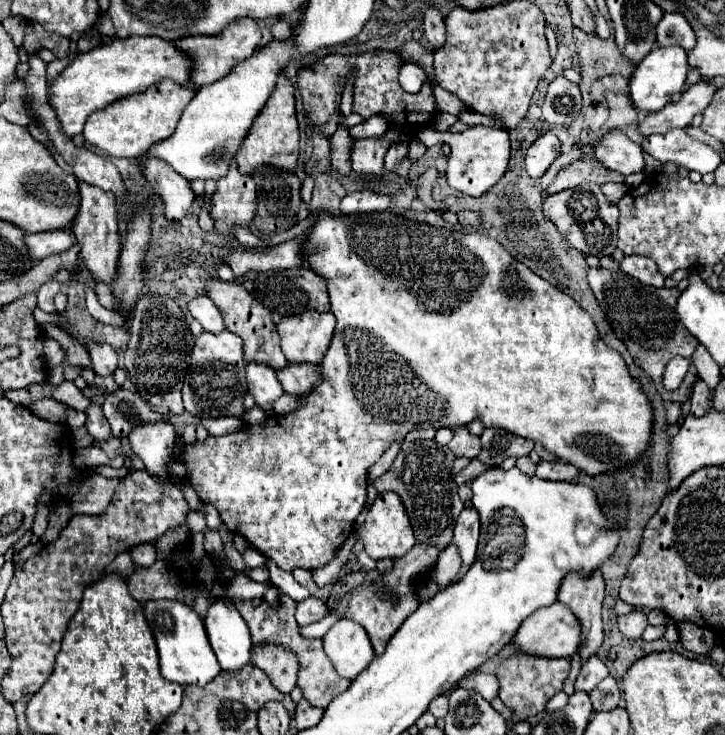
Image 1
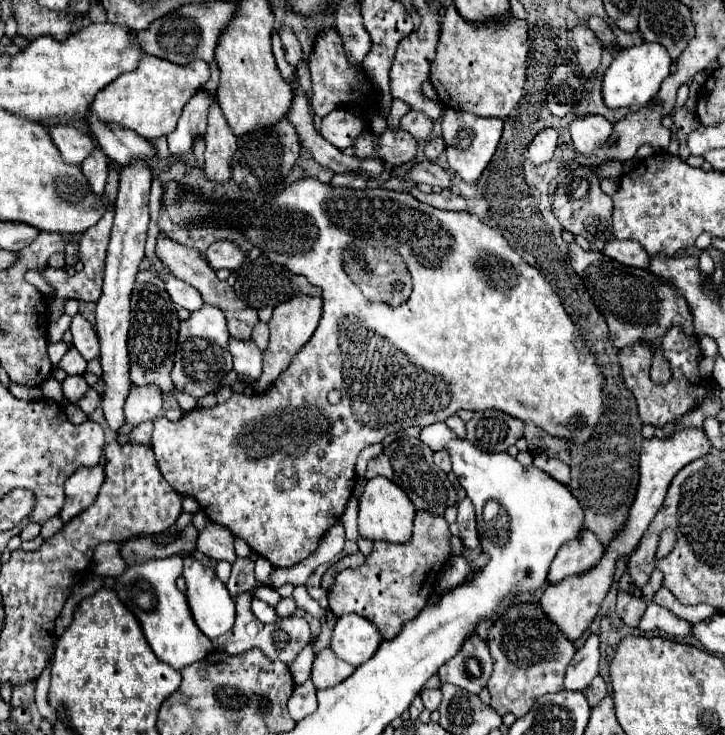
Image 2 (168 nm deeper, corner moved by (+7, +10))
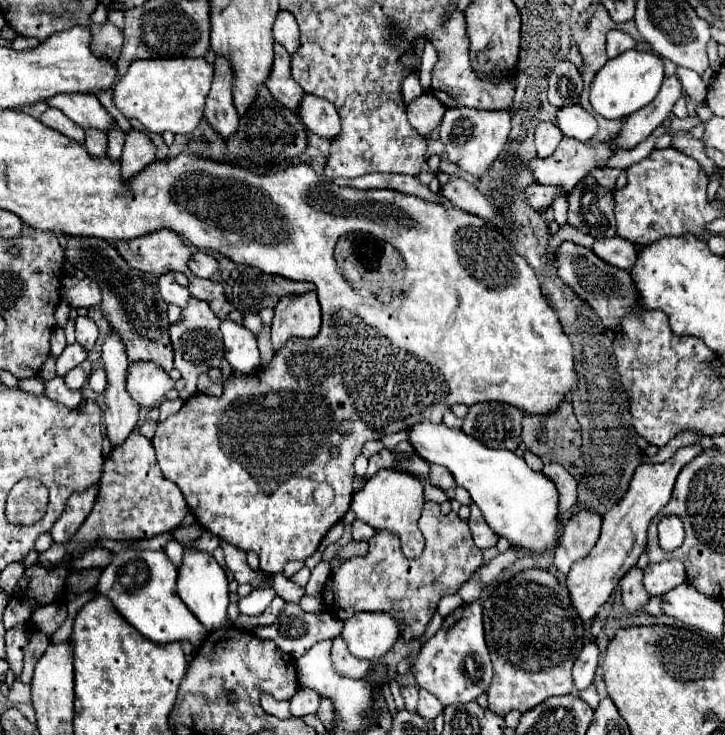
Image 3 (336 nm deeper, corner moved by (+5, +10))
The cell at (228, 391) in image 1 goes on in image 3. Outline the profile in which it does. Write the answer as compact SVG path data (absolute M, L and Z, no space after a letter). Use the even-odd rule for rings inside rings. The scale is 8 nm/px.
M190 299L190 305L182 309L182 319L170 327L170 339L174 347L174 365L186 381L186 389L180 391L180 397L186 401L196 393L196 383L202 373L208 373L212 367L218 367L224 359L224 341L220 333L220 319L214 315L210 305L200 299Z

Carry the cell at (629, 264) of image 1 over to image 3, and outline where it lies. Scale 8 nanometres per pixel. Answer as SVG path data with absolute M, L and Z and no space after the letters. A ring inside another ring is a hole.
M612 237L612 239L600 239L592 245L592 251L606 263L620 267L620 269L632 269L632 265L636 265L638 259L638 249L634 243L620 239L620 237Z

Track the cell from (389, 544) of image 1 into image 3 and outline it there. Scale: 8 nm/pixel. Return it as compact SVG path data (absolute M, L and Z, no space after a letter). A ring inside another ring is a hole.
M384 469L384 471L378 471L358 493L354 493L350 509L354 511L356 519L368 523L376 531L390 531L398 535L402 541L404 555L414 559L424 549L424 537L416 525L422 505L424 505L422 483L416 477L410 477L408 473L400 473L394 469L388 469L388 471Z

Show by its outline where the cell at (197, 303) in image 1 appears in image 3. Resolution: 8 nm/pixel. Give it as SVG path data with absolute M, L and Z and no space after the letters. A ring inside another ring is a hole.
M172 273L160 275L158 285L160 285L160 293L162 293L162 297L164 297L166 303L174 303L174 305L178 305L178 307L186 307L186 305L188 305L188 301L190 301L190 291L188 291L188 287L178 285L178 283L174 281Z

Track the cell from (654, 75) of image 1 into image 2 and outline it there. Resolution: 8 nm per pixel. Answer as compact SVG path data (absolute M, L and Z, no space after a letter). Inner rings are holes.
M640 43L632 47L618 47L614 61L602 79L602 99L610 109L620 107L644 107L658 93L662 81L670 75L670 63L666 49L658 43Z

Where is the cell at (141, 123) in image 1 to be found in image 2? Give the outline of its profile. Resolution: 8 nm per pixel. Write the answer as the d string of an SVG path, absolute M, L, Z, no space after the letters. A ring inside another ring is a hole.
M144 55L132 73L124 73L124 77L118 77L112 81L112 85L104 87L102 93L96 95L92 111L100 121L132 129L144 139L162 137L176 129L176 121L180 119L184 105L192 99L196 89L204 87L208 77L210 69L204 61L192 61L192 65L172 65L170 61Z

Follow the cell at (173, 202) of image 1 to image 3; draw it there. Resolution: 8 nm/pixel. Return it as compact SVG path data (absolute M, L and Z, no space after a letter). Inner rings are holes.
M88 93L80 95L58 95L46 101L50 107L58 107L66 117L70 117L76 125L82 129L100 129L104 133L110 133L110 129L116 125L116 119L106 111L106 107L98 101L98 97L90 97Z

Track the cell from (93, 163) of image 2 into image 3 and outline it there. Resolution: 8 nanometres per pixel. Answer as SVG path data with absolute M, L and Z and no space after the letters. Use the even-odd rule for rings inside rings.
M86 129L86 151L92 155L92 157L102 157L106 155L106 135L104 133L98 133L98 129Z

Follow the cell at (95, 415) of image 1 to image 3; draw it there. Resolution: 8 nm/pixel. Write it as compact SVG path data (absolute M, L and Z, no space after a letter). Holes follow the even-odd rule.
M86 359L84 363L80 363L78 367L74 367L66 377L64 377L64 381L66 381L66 385L70 387L70 389L82 389L84 387L84 383L88 381L88 377L90 377L90 361Z

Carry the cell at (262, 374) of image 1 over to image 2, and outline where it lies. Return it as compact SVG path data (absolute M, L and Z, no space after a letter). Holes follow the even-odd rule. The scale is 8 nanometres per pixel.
M230 337L228 345L234 361L234 371L240 375L248 375L252 379L258 379L262 373L262 351L256 349L254 341L236 341Z

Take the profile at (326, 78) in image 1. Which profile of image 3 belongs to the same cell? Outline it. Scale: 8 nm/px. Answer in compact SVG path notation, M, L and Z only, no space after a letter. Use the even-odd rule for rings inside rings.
M280 11L274 23L274 39L284 45L284 49L294 55L300 47L300 31L298 31L298 23L294 19L294 15L290 15L288 11Z

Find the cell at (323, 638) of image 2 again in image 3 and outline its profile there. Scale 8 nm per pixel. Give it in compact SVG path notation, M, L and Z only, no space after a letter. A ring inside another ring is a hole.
M300 689L292 699L290 699L290 711L294 717L304 717L308 713L316 713L320 707L320 697L312 689Z

